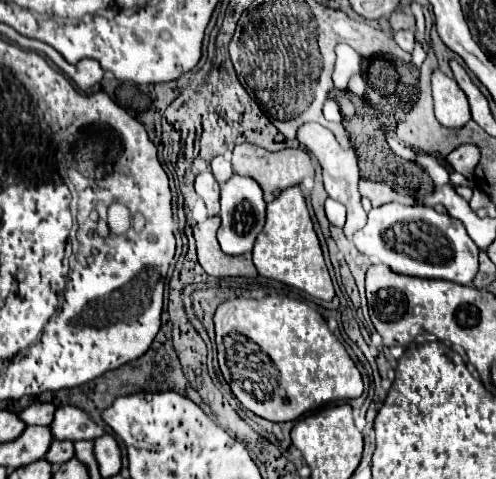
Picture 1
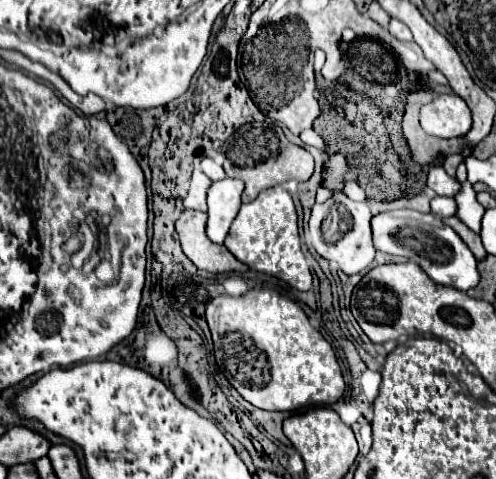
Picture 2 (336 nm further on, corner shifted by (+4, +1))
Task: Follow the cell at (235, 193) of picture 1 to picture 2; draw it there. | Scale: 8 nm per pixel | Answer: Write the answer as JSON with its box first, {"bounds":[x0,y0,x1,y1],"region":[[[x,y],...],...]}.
{"bounds":[207,177,243,243],"region":[[[225,177],[215,181],[207,191],[207,237],[213,243],[223,243],[231,221],[239,213],[241,207],[243,181]]]}

